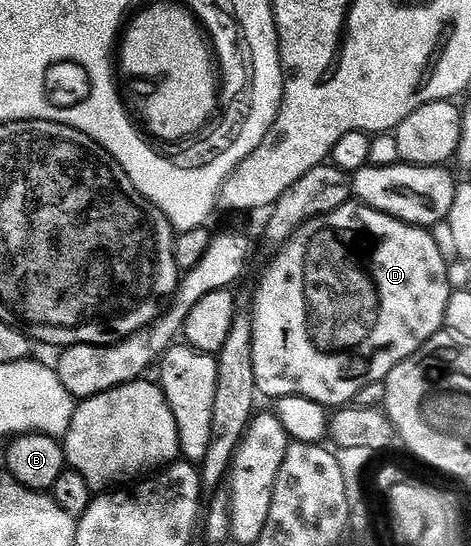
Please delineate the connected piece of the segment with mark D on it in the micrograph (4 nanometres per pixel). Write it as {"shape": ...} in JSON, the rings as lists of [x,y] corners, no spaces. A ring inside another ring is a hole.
{"shape":[[[351,202],[332,210],[327,216],[305,224],[297,236],[289,241],[283,252],[271,266],[262,286],[258,290],[252,306],[254,313],[254,337],[252,338],[252,366],[256,370],[256,386],[263,397],[271,396],[303,396],[312,402],[337,410],[349,405],[362,388],[370,388],[373,384],[381,385],[386,375],[400,362],[404,362],[412,354],[419,352],[433,336],[443,331],[448,310],[448,298],[452,291],[448,282],[448,261],[440,254],[440,246],[436,246],[433,235],[425,227],[417,224],[405,224],[403,220],[392,218],[375,208],[361,202]]]}

